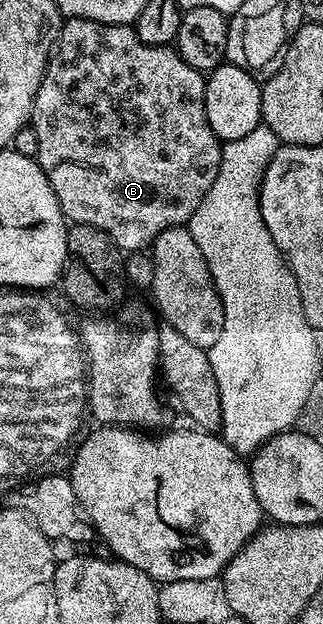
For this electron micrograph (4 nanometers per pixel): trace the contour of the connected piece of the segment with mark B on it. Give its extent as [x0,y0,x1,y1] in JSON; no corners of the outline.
[30,18,222,250]

